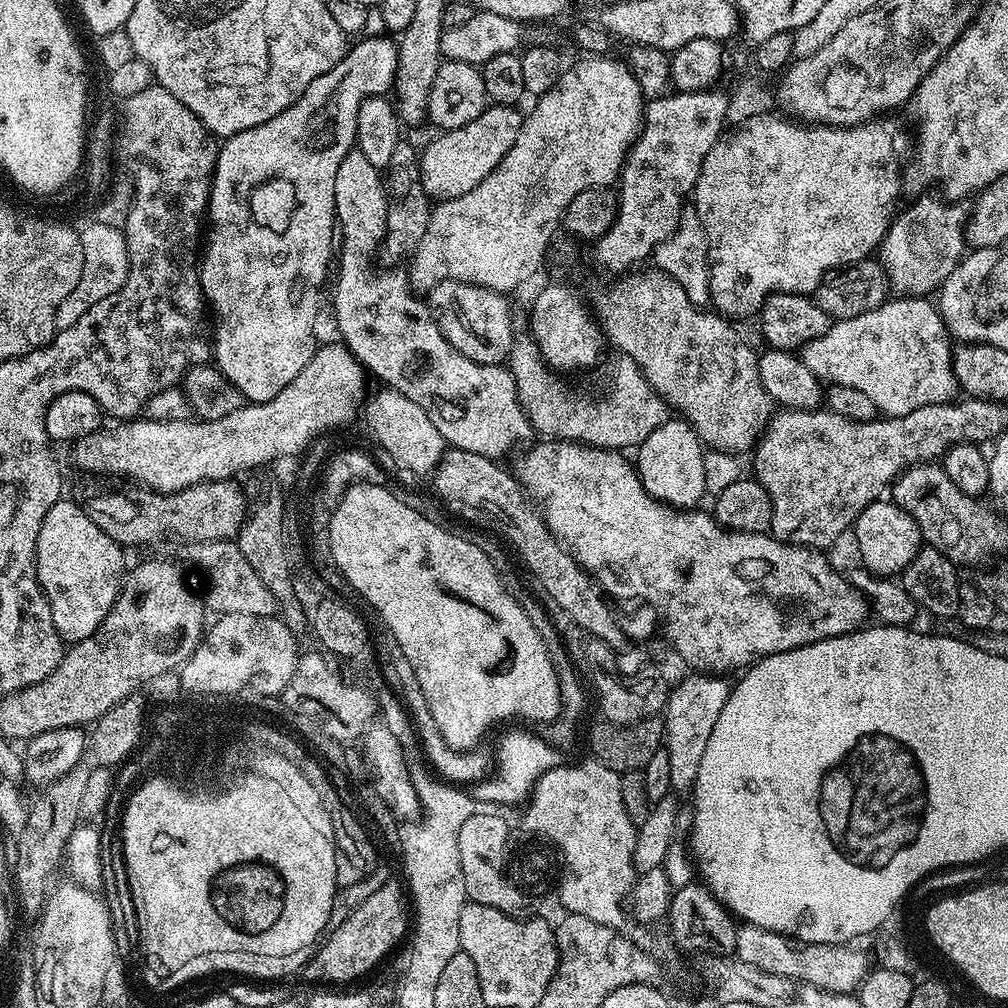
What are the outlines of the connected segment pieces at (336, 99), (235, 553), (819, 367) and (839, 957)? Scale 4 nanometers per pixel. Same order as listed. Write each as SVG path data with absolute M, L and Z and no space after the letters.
M383 34L384 36L368 36L357 39L356 44L345 51L342 59L330 70L326 70L326 74L318 74L318 78L314 78L314 82L310 82L310 86L306 86L306 90L300 97L295 100L286 110L282 110L282 114L278 114L274 118L270 118L270 122L262 122L262 126L254 126L250 130L242 130L238 134L227 137L219 145L216 153L216 169L212 175L212 189L208 195L208 211L206 213L207 219L212 219L212 225L208 228L208 245L203 245L202 259L199 261L198 267L200 269L200 285L204 291L204 299L216 311L216 324L214 320L214 363L221 372L224 373L230 382L234 382L234 386L238 386L238 390L244 395L245 401L253 404L261 404L267 400L273 400L278 393L290 382L294 382L294 378L298 378L298 374L302 374L302 370L306 366L306 362L310 362L310 358L315 354L318 347L318 339L316 340L316 319L320 316L320 287L324 284L324 278L328 274L328 263L332 260L332 232L334 236L334 225L336 224L336 207L334 206L334 178L338 175L338 166L342 166L342 158L346 158L348 152L356 148L356 127L358 126L358 110L362 106L362 102L368 96L375 96L377 94L384 94L389 91L396 83L396 71L398 70L398 54L400 53L400 45L391 35Z
M205 540L191 545L188 556L204 571L208 579L208 593L202 599L209 613L277 615L276 595L256 573L256 568L242 554L239 543L230 540Z
M889 298L866 314L835 321L826 334L799 349L800 361L829 385L841 384L862 390L862 394L874 402L877 413L885 417L905 416L910 410L918 410L918 406L947 404L958 396L956 375L952 372L954 348L948 345L950 333L944 327L939 307L930 301L928 298Z
M741 923L736 930L735 959L746 962L766 974L778 974L791 980L805 980L810 986L818 986L823 992L855 993L870 971L868 956L862 949L851 943L846 944L800 944L797 946L789 937L781 936L779 932L771 932L762 926Z

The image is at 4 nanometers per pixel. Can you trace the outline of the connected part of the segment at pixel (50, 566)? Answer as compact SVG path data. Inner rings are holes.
M61 498L54 506L50 506L50 514L42 522L42 530L38 534L38 550L36 551L36 569L40 584L44 587L46 598L50 602L50 614L54 614L54 624L65 641L75 642L86 639L102 624L108 611L119 598L121 585L125 580L125 549L110 538L88 517L87 511L80 508L69 498Z

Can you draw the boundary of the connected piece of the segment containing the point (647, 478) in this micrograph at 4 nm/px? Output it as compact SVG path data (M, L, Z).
M670 418L649 435L636 450L637 471L653 499L661 500L681 510L692 510L706 496L705 447L695 428L682 418Z

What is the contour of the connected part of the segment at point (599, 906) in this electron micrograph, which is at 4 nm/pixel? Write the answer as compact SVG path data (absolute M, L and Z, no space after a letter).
M588 758L584 764L565 762L542 774L527 801L528 809L524 812L522 824L529 833L546 837L562 855L566 871L558 884L558 896L560 894L560 900L564 903L563 911L574 916L585 916L599 924L607 925L608 928L619 929L620 899L623 896L625 899L631 893L638 875L634 862L638 824L630 818L628 812L622 812L624 802L622 796L618 796L620 778L614 778L614 774L612 776L596 774L594 768L600 763L601 761L596 758Z

